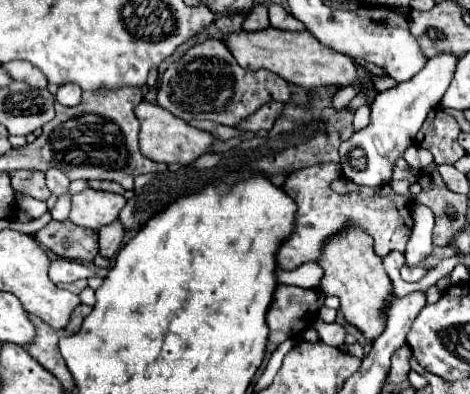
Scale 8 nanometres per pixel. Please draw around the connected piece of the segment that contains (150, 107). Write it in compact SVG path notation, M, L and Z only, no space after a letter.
M141 102L135 106L135 116L141 122L141 154L145 154L149 160L155 162L163 162L163 164L191 164L195 162L199 156L209 152L209 146L215 142L215 138L207 132L201 132L193 126L189 126L187 122L183 122L181 118L173 116L171 112L165 112L161 106L157 104L149 104L149 102Z

